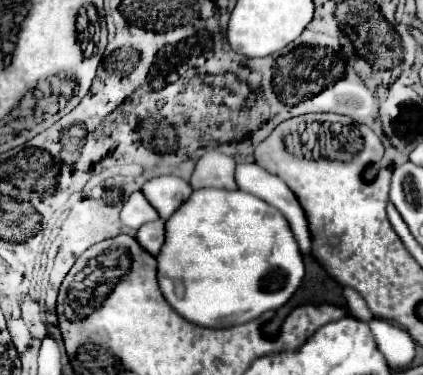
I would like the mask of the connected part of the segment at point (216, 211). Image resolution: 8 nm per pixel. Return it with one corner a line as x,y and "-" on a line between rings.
203,188
203,190
195,190
191,194
191,198
187,202
181,204
181,208
167,220
165,224
167,228
167,238
165,238
165,244
157,256
157,262
159,262
159,286
161,286
161,292
165,296
165,300
189,322
193,324
199,324
199,326
205,326
205,328
231,328
231,326
237,326
237,324
245,324
249,320
255,320
259,318
263,312
267,310
277,310
281,308
293,294
295,290
301,286
301,280
305,276
305,266
303,266
303,256
299,252
299,246
297,246
297,240
293,238
293,232
285,220
285,216
277,210
277,208
271,208
271,204
259,200
257,196
249,194
249,192
243,192
243,190
217,190
217,188

